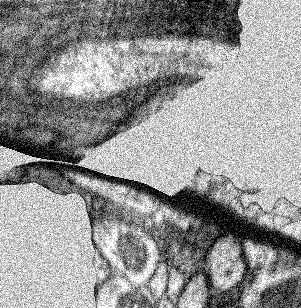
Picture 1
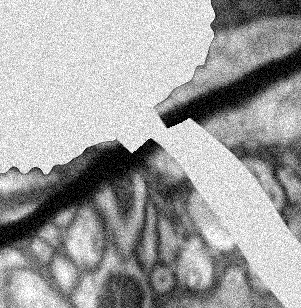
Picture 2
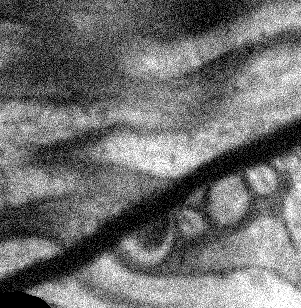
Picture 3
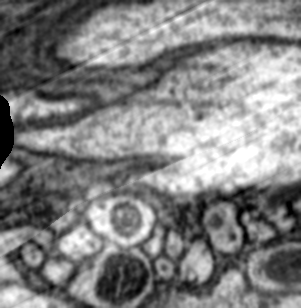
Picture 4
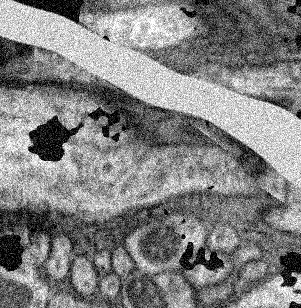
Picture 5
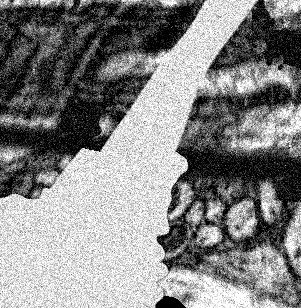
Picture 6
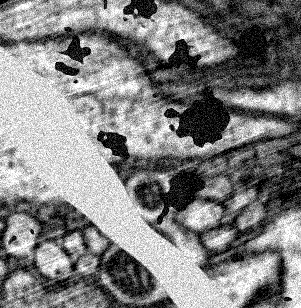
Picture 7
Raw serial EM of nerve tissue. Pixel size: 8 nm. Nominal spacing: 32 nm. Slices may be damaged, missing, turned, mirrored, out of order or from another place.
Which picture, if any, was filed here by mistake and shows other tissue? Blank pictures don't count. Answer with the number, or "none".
none

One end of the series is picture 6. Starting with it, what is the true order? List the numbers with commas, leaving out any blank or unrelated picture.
6, 3, 5, 1, 7, 4, 2

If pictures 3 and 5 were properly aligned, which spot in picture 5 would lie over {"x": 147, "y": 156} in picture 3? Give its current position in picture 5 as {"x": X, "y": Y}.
{"x": 197, "y": 169}

